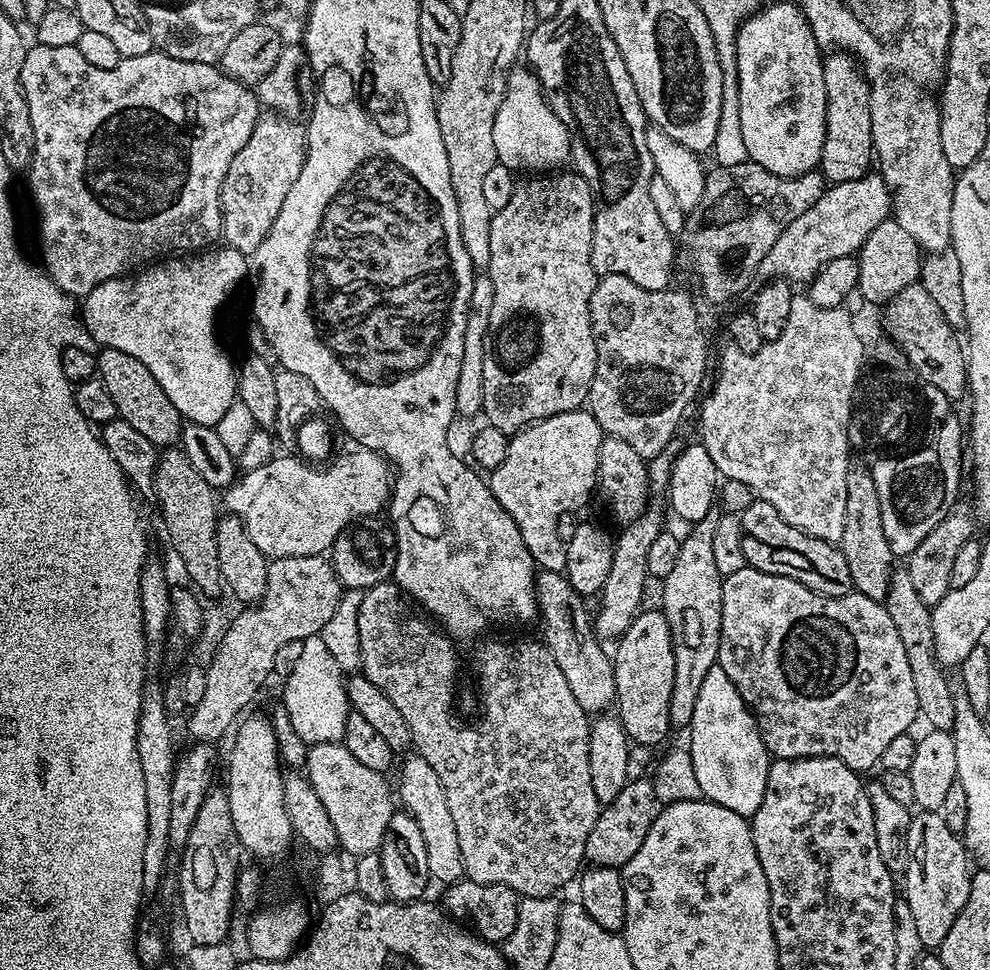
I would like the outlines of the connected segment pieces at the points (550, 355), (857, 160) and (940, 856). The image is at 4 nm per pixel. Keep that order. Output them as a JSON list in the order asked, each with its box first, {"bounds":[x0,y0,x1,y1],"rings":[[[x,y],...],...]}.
[{"bounds":[482,170,598,434],"rings":[[[575,170],[561,171],[559,174],[536,174],[525,182],[517,183],[514,190],[514,198],[510,203],[502,206],[492,214],[490,222],[490,262],[486,269],[486,275],[492,280],[494,286],[494,306],[490,308],[490,322],[488,323],[488,335],[490,337],[488,353],[486,354],[486,366],[482,369],[482,394],[484,406],[482,416],[487,423],[493,424],[498,430],[509,434],[515,434],[521,428],[530,424],[537,424],[539,420],[550,418],[554,414],[563,412],[575,412],[585,407],[588,392],[594,382],[594,370],[596,369],[596,339],[590,331],[590,298],[596,289],[598,279],[592,265],[592,235],[594,234],[594,214],[597,201],[594,199],[592,187],[588,179],[581,176]]]},{"bounds":[818,50,874,185],"rings":[[[832,50],[824,56],[824,77],[826,78],[826,142],[822,142],[822,158],[818,165],[829,185],[854,182],[854,178],[869,175],[874,164],[872,151],[872,123],[870,122],[870,88],[864,70],[855,56],[844,50]]]},{"bounds":[902,810,973,949],"rings":[[[920,810],[915,813],[910,822],[910,830],[906,834],[906,850],[908,851],[908,868],[902,874],[902,898],[910,906],[910,915],[914,917],[916,929],[922,937],[925,949],[939,949],[942,938],[946,938],[950,926],[954,926],[954,918],[966,906],[966,898],[970,898],[970,878],[973,869],[968,868],[970,853],[964,846],[963,839],[942,822],[939,811]]]}]

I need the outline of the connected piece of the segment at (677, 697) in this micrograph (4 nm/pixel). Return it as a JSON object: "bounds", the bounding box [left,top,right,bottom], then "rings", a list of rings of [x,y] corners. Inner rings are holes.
{"bounds":[660,510,724,730],"rings":[[[713,510],[706,514],[694,525],[687,529],[680,541],[681,550],[675,567],[670,574],[662,579],[664,589],[660,592],[660,604],[666,622],[670,626],[672,645],[674,646],[674,694],[670,694],[670,722],[672,728],[678,730],[687,729],[694,718],[694,702],[698,699],[698,690],[702,681],[706,679],[706,673],[710,666],[714,666],[720,659],[720,631],[722,630],[722,586],[724,581],[718,574],[718,565],[714,563],[714,529],[718,527],[721,513]]]}

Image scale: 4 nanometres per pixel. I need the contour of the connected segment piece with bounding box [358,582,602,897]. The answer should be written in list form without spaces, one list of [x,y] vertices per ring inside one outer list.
[[[385,582],[383,584],[375,584],[373,588],[367,589],[362,598],[362,606],[358,608],[358,638],[362,642],[362,662],[360,663],[363,675],[370,678],[370,682],[374,682],[374,686],[378,686],[378,690],[382,690],[382,694],[386,694],[386,698],[390,698],[390,702],[394,702],[394,706],[402,714],[402,718],[406,718],[406,726],[410,726],[410,734],[412,735],[412,748],[422,757],[426,758],[426,762],[430,762],[430,766],[434,766],[434,774],[438,774],[438,782],[442,782],[442,786],[446,790],[446,803],[450,805],[450,814],[454,818],[454,830],[458,830],[458,847],[462,849],[462,866],[464,867],[464,875],[467,879],[478,882],[479,884],[501,884],[502,886],[510,886],[515,892],[519,892],[521,897],[525,896],[550,896],[555,897],[559,888],[564,888],[568,883],[577,879],[578,873],[581,871],[582,865],[585,863],[584,851],[586,850],[586,838],[590,838],[590,830],[594,830],[594,822],[600,817],[600,809],[602,805],[598,802],[598,798],[594,794],[594,785],[590,782],[590,716],[584,711],[582,706],[578,706],[578,702],[574,699],[574,694],[570,691],[570,685],[566,683],[566,678],[562,674],[562,670],[558,667],[558,662],[554,662],[554,654],[550,654],[548,645],[536,640],[492,640],[480,652],[480,657],[476,660],[476,684],[480,687],[478,691],[478,704],[484,713],[480,716],[476,728],[470,725],[456,724],[456,720],[452,717],[452,708],[454,712],[454,697],[456,692],[456,652],[454,641],[447,632],[441,630],[431,619],[425,618],[405,597],[402,595],[400,587],[394,582]]]

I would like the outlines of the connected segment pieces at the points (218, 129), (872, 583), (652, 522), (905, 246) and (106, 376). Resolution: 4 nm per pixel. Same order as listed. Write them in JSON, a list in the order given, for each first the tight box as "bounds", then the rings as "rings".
[{"bounds":[20,43,262,298],"rings":[[[37,43],[29,47],[26,62],[22,62],[20,81],[30,106],[30,123],[34,125],[34,154],[26,177],[28,192],[32,195],[32,204],[40,219],[40,256],[44,259],[42,267],[66,295],[83,298],[90,294],[90,290],[94,290],[94,286],[116,276],[131,273],[149,262],[173,254],[192,254],[207,249],[221,239],[224,231],[220,205],[222,178],[226,178],[226,170],[230,170],[234,154],[238,154],[238,150],[250,142],[250,134],[254,134],[254,126],[262,115],[260,97],[249,85],[228,76],[216,64],[182,62],[155,50],[141,56],[123,57],[114,70],[102,70],[98,66],[90,66],[76,46],[42,46]]]},{"bounds":[838,468,894,602],"rings":[[[860,468],[848,469],[846,474],[846,526],[842,526],[842,538],[838,545],[841,554],[850,566],[850,578],[855,591],[866,598],[884,602],[894,571],[894,557],[890,542],[886,542],[886,530],[882,530],[882,506],[878,502],[878,490],[869,471]]]},{"bounds":[594,502,666,642],"rings":[[[656,502],[649,503],[648,507],[644,509],[644,513],[638,517],[632,524],[625,524],[619,529],[620,537],[615,537],[612,546],[612,561],[610,562],[610,574],[606,574],[606,582],[604,588],[598,593],[598,601],[600,600],[600,609],[595,609],[594,612],[594,627],[596,635],[604,642],[615,642],[619,640],[620,635],[630,626],[630,622],[636,613],[641,611],[644,600],[644,587],[650,584],[650,577],[648,575],[646,558],[649,553],[650,546],[653,545],[654,540],[658,538],[660,532],[665,531],[666,524],[664,524],[664,512],[666,516],[666,508],[663,503],[656,504]]]},{"bounds":[858,218,921,306],"rings":[[[895,218],[883,220],[871,232],[870,238],[866,238],[858,253],[858,296],[872,304],[884,306],[900,290],[906,290],[906,286],[919,281],[921,263],[920,244],[910,238],[907,230],[898,226]]]},{"bounds":[96,348,182,450],"rings":[[[100,348],[96,356],[96,371],[100,380],[106,382],[106,391],[114,398],[114,406],[119,419],[130,422],[130,426],[134,426],[134,430],[141,432],[157,450],[171,448],[181,443],[182,417],[178,406],[174,406],[174,402],[170,402],[166,390],[162,390],[162,386],[158,386],[154,374],[150,374],[150,370],[146,370],[146,366],[142,366],[142,362],[138,362],[138,358],[130,358],[130,354],[122,354],[122,350]]]}]

